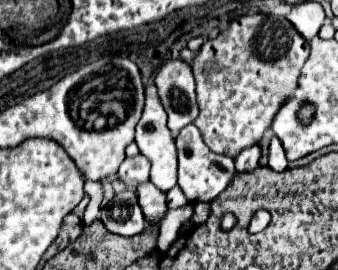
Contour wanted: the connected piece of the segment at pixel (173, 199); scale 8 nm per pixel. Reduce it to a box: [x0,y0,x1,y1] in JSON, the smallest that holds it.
[168,185,188,209]

